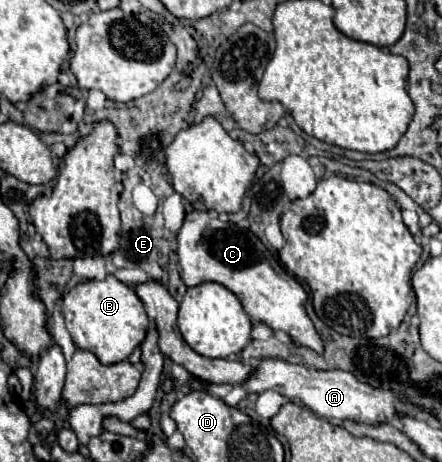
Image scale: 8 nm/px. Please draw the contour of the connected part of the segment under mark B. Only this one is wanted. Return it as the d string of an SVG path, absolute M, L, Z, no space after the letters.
M115 276L105 280L83 280L63 296L65 326L73 342L87 352L93 352L103 364L117 364L145 340L149 316L133 288L119 282Z

